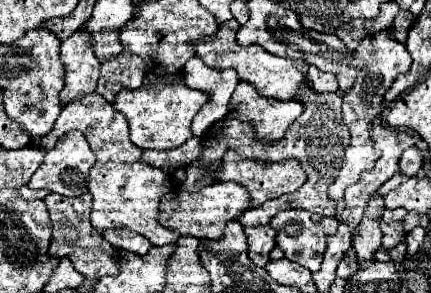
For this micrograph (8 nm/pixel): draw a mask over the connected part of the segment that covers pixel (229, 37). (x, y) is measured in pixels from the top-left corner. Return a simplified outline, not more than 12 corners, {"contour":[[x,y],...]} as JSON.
{"contour":[[236,19],[212,39],[198,39],[196,55],[212,69],[236,69],[260,95],[294,99],[300,61],[258,45],[236,43]]}

